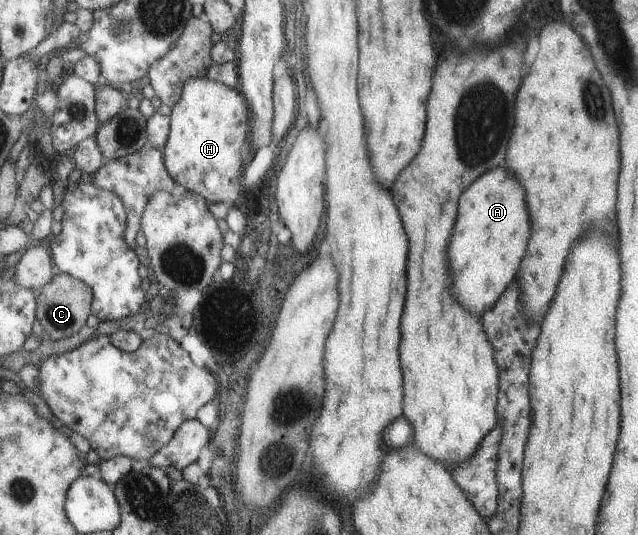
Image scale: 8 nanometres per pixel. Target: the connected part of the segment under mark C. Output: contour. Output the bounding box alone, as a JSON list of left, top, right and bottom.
[38,272,94,340]

